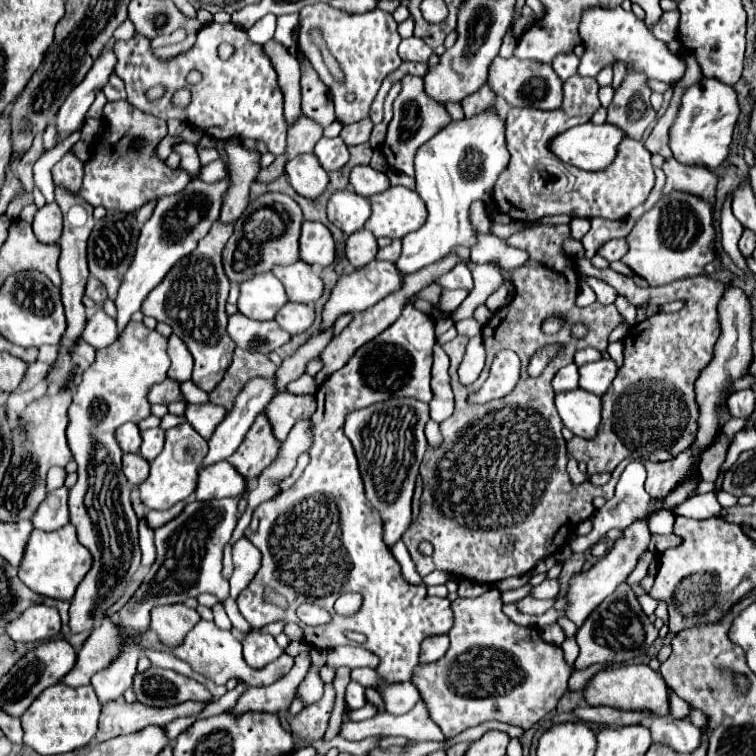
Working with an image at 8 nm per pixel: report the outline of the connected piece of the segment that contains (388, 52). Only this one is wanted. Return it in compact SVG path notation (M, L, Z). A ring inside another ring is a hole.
M320 2L320 4L308 6L300 12L300 36L298 36L300 48L306 52L308 60L312 62L314 70L318 72L320 80L332 92L332 98L336 104L336 120L342 124L354 124L368 116L372 100L376 98L376 92L378 92L382 80L390 72L394 72L402 62L398 56L400 40L402 38L398 34L396 20L392 18L390 12L384 12L384 10L372 10L372 12L364 12L364 14L348 14L348 12L332 8L326 2ZM314 28L318 28L322 32L326 50L340 62L340 66L346 74L344 84L340 84L332 78L330 70L324 64L320 46L314 46L314 42L310 40L310 30L314 30ZM348 92L356 94L354 102L346 102Z

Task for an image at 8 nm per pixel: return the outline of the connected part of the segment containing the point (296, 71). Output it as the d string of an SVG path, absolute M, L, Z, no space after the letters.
M270 40L264 44L266 54L270 56L274 70L278 74L278 82L280 82L280 90L284 94L284 116L286 122L294 122L302 112L300 112L300 66L296 62L296 58L288 52L288 48L284 48L280 42Z

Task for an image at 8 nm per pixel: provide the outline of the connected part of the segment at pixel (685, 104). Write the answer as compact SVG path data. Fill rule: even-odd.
M704 78L698 84L684 88L678 114L670 128L670 150L674 158L688 166L704 166L716 170L728 156L728 144L740 114L736 92L732 86L726 86L714 78Z

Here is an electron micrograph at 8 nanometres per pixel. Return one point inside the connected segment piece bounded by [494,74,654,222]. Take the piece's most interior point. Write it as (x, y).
(536, 184)

